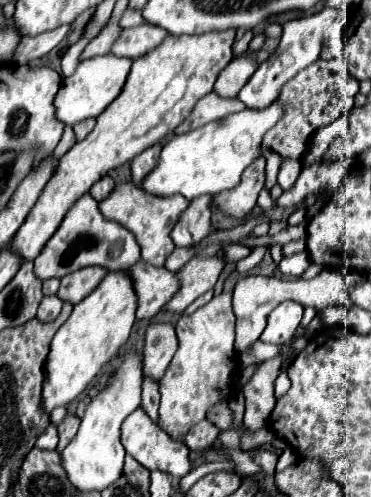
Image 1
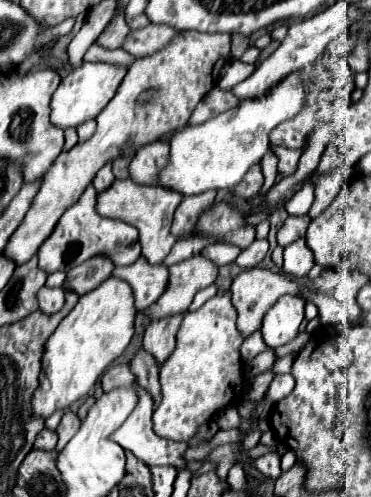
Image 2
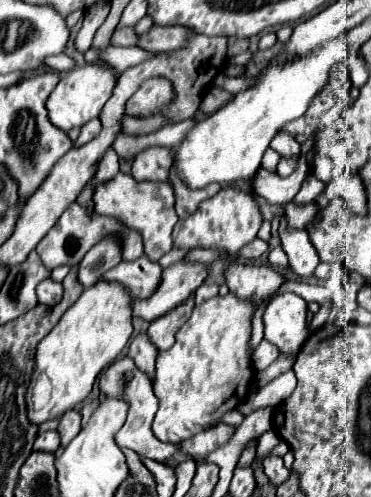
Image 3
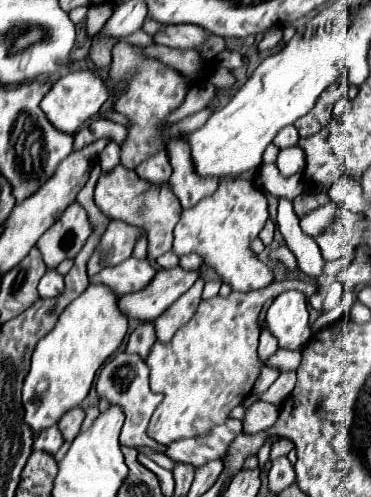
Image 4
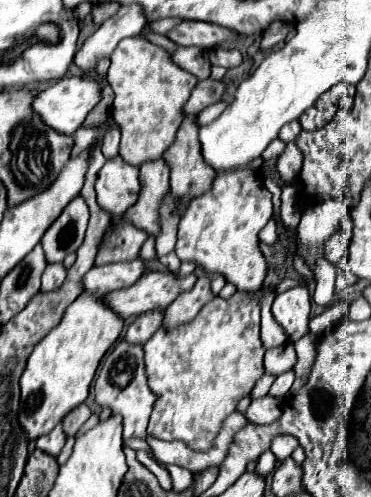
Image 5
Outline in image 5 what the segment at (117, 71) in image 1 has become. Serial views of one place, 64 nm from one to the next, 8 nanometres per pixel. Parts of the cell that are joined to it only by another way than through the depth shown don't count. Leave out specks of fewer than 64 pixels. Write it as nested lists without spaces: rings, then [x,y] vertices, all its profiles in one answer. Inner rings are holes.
[[[64,76],[60,80],[56,80],[54,86],[48,86],[46,90],[42,90],[36,96],[32,108],[56,132],[74,134],[82,126],[82,122],[86,120],[88,112],[100,102],[100,98],[102,98],[102,88],[94,78],[90,78],[90,76]]]

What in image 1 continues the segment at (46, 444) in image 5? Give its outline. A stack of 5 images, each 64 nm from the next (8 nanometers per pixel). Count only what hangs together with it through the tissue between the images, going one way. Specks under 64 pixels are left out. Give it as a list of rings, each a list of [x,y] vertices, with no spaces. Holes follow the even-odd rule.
[[[50,424],[46,428],[46,432],[42,432],[36,440],[36,448],[42,448],[42,450],[56,450],[56,444],[58,444],[58,432],[56,432],[56,426]]]

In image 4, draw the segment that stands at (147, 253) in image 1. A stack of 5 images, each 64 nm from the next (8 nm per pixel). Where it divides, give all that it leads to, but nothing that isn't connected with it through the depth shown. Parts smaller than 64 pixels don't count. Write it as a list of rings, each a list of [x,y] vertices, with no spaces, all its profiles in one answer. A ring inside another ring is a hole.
[[[116,166],[116,170],[108,172],[108,176],[100,176],[94,192],[94,202],[98,210],[110,220],[122,220],[130,226],[140,228],[148,238],[148,260],[156,260],[172,248],[172,230],[178,222],[178,200],[172,194],[170,184],[150,184],[136,176],[134,170],[124,166]]]

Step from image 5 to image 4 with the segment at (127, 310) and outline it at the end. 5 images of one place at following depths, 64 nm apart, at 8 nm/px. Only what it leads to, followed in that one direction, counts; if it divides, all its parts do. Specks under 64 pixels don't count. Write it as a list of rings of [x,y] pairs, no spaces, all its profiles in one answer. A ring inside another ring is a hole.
[[[174,266],[170,270],[160,270],[156,280],[148,284],[144,292],[132,292],[120,296],[120,308],[128,318],[156,320],[168,306],[172,306],[192,284],[200,278],[198,270],[184,270]]]

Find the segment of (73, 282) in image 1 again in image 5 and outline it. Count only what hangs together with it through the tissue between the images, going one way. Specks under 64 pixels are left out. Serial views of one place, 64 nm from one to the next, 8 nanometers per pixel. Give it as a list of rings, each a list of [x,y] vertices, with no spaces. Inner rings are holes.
[[[114,218],[112,232],[110,232],[110,236],[104,238],[102,246],[98,248],[94,266],[104,266],[110,262],[126,262],[126,260],[138,258],[140,244],[144,244],[146,236],[148,234],[144,230]]]

